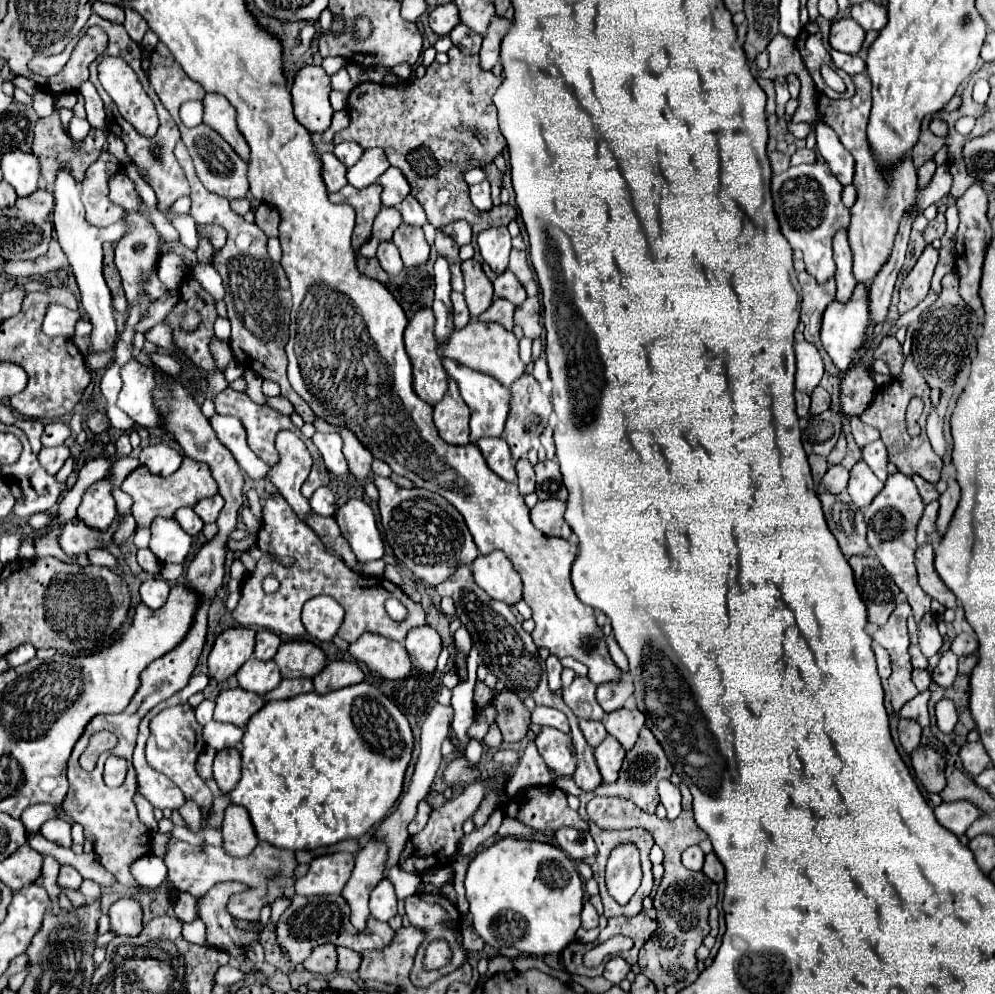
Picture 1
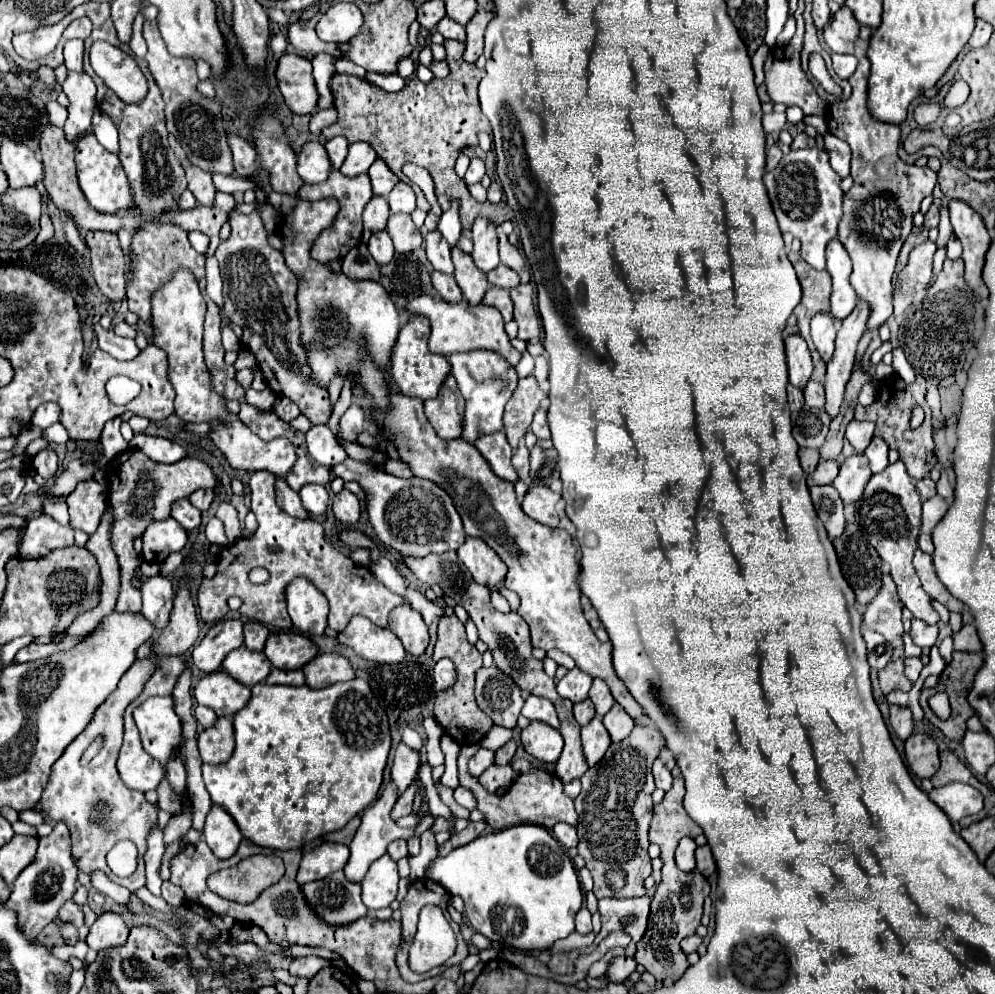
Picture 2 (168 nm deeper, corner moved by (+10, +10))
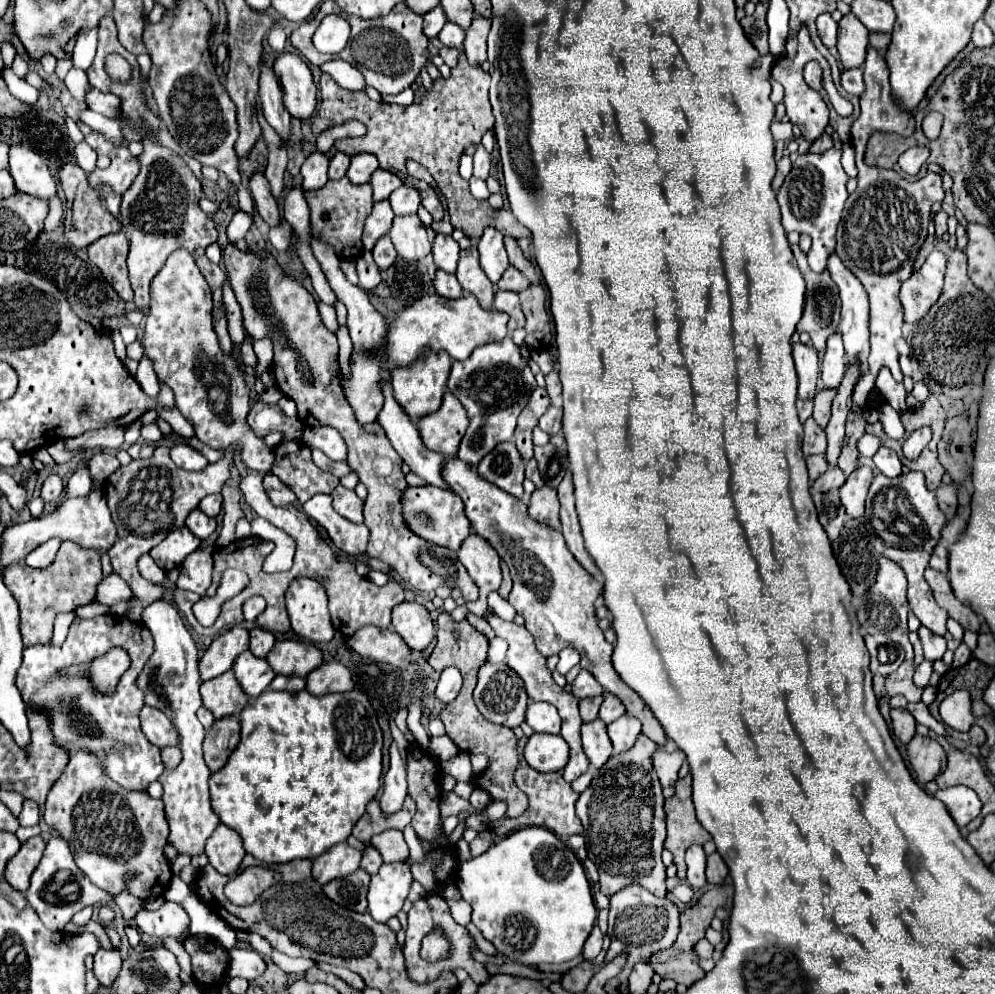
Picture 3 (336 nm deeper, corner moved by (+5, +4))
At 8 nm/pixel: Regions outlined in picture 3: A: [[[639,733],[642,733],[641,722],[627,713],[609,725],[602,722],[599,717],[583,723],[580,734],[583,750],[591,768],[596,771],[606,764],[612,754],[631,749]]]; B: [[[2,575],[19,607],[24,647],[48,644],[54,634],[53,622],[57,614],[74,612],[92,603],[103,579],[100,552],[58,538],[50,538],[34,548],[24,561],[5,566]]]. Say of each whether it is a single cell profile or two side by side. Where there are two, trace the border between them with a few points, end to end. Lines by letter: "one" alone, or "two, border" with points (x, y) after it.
A: two, border (608, 725), (606, 730), (613, 753)
B: two, border (61, 541), (54, 559), (45, 567), (35, 568), (23, 561)

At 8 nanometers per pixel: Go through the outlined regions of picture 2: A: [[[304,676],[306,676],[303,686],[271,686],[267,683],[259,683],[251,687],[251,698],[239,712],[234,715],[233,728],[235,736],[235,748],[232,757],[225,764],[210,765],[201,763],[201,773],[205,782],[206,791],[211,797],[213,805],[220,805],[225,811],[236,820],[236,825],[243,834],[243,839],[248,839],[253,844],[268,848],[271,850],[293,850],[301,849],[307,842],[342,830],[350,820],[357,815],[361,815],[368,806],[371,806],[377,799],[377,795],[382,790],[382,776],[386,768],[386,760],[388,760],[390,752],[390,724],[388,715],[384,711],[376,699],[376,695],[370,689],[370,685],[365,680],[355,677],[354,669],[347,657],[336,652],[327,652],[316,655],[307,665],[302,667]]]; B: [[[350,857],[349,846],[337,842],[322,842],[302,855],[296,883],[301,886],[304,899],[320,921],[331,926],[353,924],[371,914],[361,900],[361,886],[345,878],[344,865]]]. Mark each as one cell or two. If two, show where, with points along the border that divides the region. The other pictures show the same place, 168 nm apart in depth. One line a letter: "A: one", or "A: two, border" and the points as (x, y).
A: two, border (355, 677), (320, 688), (309, 687), (305, 684)
B: two, border (342, 871), (336, 870), (325, 877), (308, 881), (301, 887)

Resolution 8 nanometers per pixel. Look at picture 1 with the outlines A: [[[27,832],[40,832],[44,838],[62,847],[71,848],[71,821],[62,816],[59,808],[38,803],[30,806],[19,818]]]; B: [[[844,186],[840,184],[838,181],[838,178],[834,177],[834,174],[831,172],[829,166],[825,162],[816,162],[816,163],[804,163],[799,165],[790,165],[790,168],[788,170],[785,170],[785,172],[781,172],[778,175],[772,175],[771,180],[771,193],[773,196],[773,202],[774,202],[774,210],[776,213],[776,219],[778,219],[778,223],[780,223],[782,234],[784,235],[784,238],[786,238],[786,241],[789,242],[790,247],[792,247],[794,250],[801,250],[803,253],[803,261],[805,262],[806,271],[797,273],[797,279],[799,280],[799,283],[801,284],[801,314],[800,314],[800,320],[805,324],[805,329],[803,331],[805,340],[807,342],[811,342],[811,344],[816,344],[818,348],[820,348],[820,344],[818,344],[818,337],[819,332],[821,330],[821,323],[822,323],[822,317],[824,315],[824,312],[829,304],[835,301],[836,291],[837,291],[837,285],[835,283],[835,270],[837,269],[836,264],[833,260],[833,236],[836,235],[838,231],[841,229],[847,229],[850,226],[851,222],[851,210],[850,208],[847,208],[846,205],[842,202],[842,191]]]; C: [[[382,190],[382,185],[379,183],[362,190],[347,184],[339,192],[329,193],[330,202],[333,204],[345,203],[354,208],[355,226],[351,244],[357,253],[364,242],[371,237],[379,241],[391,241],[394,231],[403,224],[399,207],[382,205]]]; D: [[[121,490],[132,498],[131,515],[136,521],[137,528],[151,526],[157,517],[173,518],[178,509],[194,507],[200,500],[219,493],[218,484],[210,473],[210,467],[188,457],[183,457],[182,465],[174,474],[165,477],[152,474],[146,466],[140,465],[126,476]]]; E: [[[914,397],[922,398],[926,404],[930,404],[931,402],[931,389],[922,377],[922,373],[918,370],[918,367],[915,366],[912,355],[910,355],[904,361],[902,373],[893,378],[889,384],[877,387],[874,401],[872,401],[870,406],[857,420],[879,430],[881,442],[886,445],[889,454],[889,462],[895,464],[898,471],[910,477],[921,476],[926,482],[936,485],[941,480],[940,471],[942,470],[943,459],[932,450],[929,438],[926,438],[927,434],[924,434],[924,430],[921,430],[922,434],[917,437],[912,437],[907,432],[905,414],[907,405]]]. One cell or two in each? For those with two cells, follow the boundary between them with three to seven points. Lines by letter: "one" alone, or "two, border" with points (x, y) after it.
A: two, border (61, 816), (48, 820), (39, 831)
B: two, border (806, 271), (819, 282), (833, 278)
C: two, border (383, 205), (373, 219), (371, 236)
D: one
E: one

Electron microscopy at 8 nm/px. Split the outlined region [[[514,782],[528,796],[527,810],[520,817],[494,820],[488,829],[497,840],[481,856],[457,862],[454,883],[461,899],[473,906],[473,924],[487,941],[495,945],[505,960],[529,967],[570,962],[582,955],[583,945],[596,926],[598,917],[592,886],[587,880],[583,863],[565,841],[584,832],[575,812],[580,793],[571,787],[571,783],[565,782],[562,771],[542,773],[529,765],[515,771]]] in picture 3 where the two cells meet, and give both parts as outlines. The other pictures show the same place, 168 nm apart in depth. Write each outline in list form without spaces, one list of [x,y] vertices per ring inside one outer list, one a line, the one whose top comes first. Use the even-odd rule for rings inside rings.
[[[529,765],[521,766],[515,771],[514,782],[528,796],[527,810],[520,817],[504,817],[494,820],[488,829],[495,838],[502,839],[517,832],[517,830],[528,827],[546,828],[556,836],[560,836],[562,840],[567,840],[568,837],[574,835],[583,835],[582,823],[575,812],[575,803],[579,799],[580,793],[571,787],[571,783],[565,782],[562,771],[542,773],[533,770]]]
[[[542,827],[523,828],[509,836],[495,840],[492,846],[481,854],[481,856],[476,856],[463,863],[457,862],[456,867],[457,871],[455,875],[457,878],[454,883],[461,895],[461,899],[473,906],[473,924],[477,926],[482,936],[484,936],[487,941],[492,942],[492,944],[495,945],[497,952],[504,957],[505,960],[513,961],[515,963],[518,962],[519,964],[524,964],[529,967],[536,967],[537,965],[545,963],[553,962],[555,964],[561,964],[570,962],[582,955],[583,945],[585,944],[586,939],[591,935],[593,928],[596,926],[595,921],[598,917],[598,910],[595,907],[592,886],[590,885],[589,880],[587,880],[588,878],[582,861],[573,853],[573,850],[568,846],[567,841],[560,839],[560,836],[556,836],[551,830],[546,830],[546,828]]]

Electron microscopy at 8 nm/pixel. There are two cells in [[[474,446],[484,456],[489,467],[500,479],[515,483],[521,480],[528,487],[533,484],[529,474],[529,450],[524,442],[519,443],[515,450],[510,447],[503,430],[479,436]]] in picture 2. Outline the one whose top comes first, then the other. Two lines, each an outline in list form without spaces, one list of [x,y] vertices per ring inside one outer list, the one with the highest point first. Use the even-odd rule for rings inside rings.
[[[503,430],[479,436],[479,439],[475,440],[474,446],[477,451],[480,451],[480,455],[484,456],[496,476],[512,483],[519,480],[516,470],[511,464],[514,449],[510,447]]]
[[[524,442],[519,443],[518,447],[513,451],[513,456],[511,456],[511,464],[516,470],[518,479],[524,482],[528,487],[531,487],[533,481],[529,474],[529,450]]]

